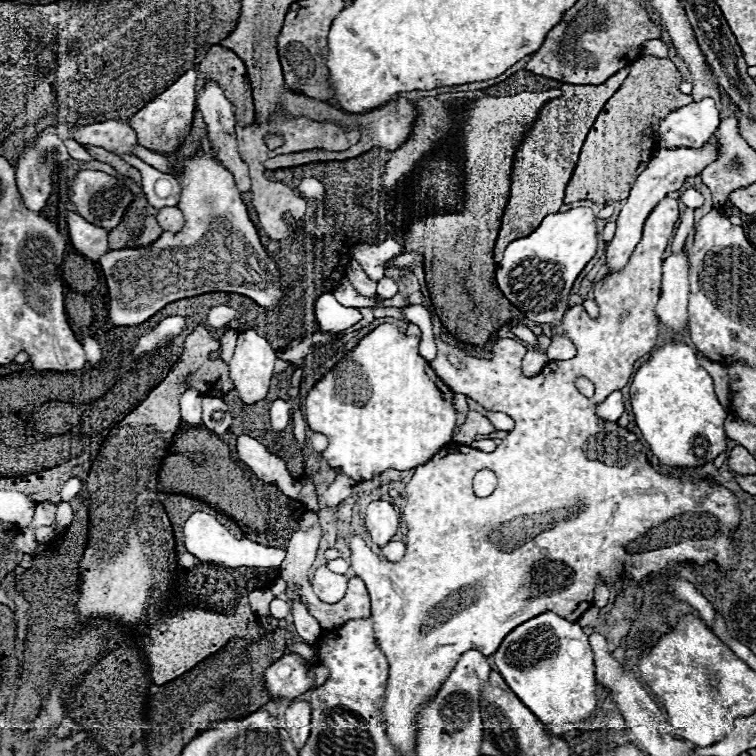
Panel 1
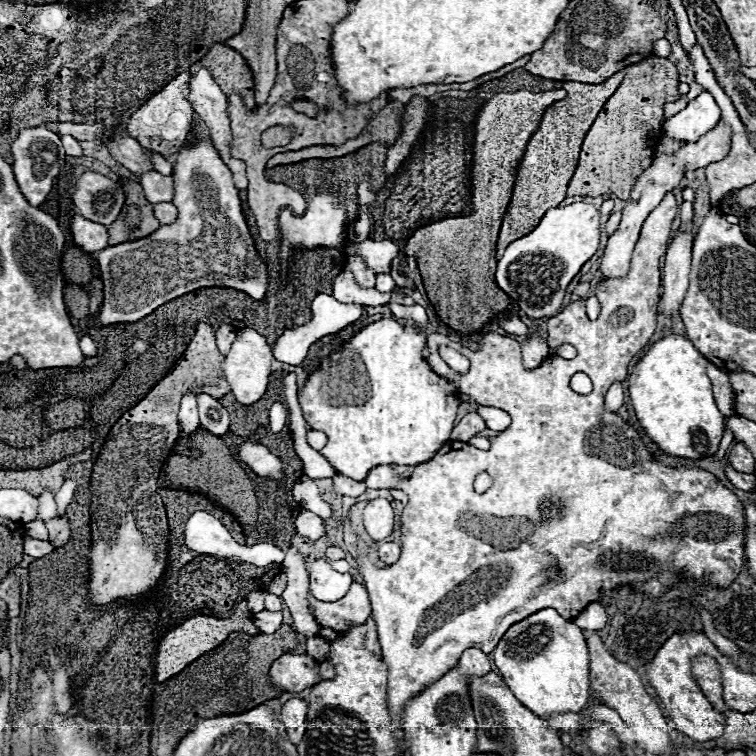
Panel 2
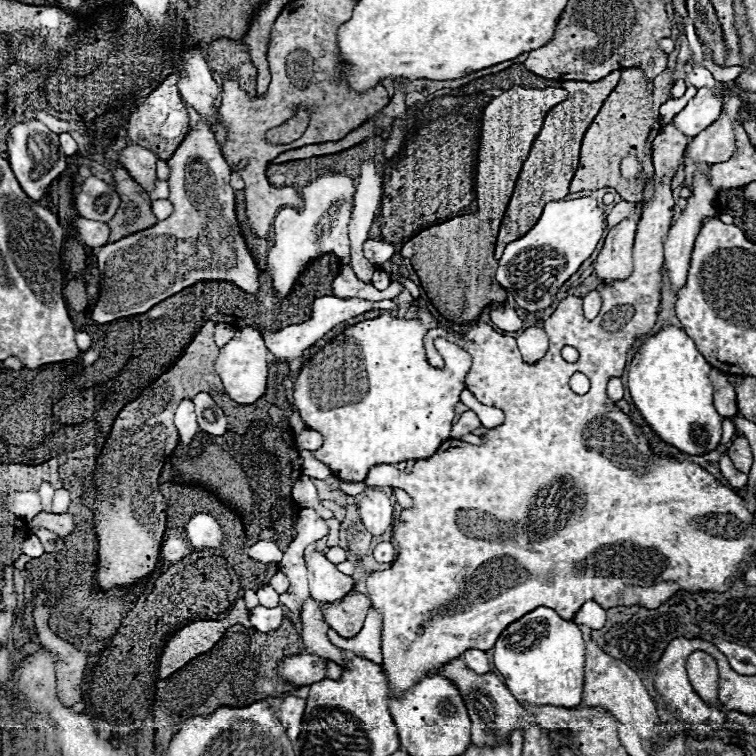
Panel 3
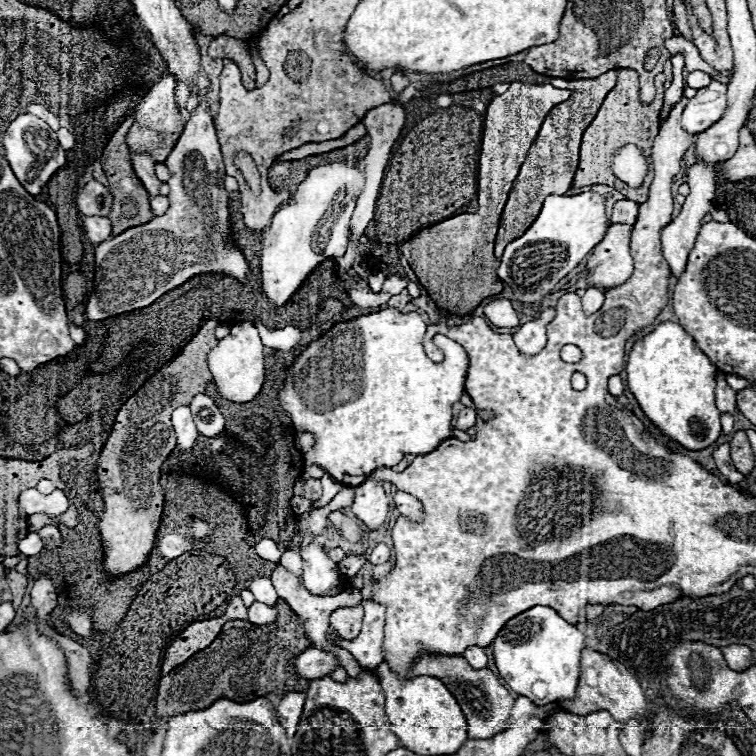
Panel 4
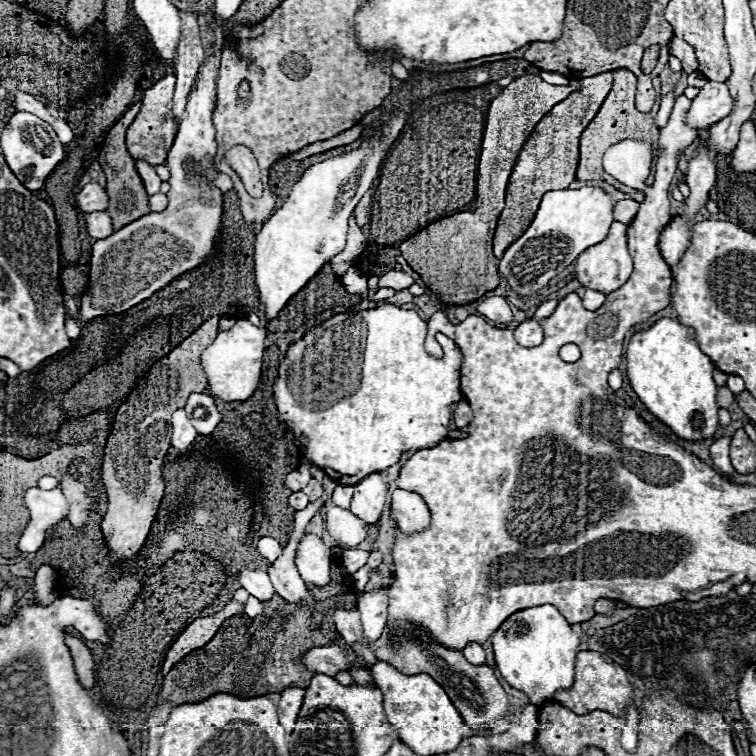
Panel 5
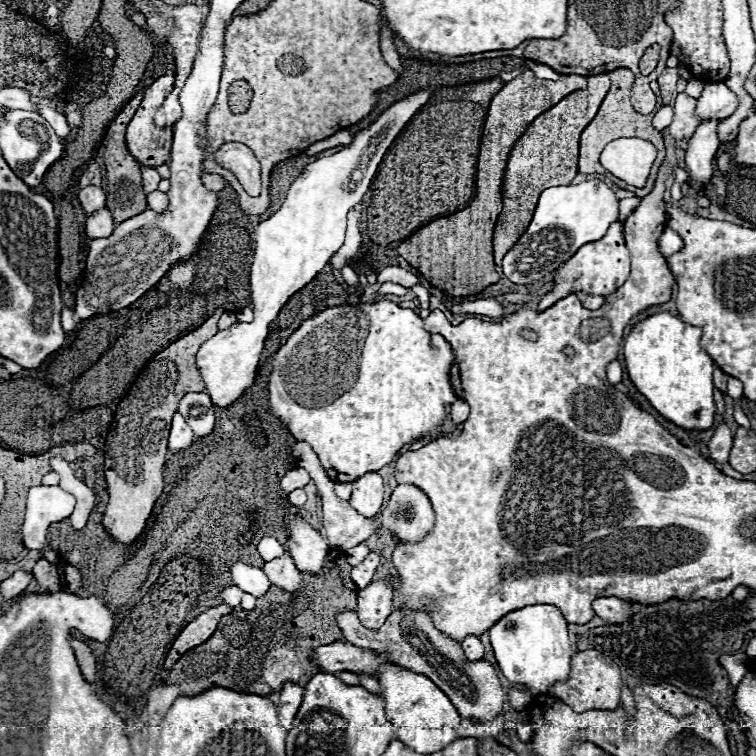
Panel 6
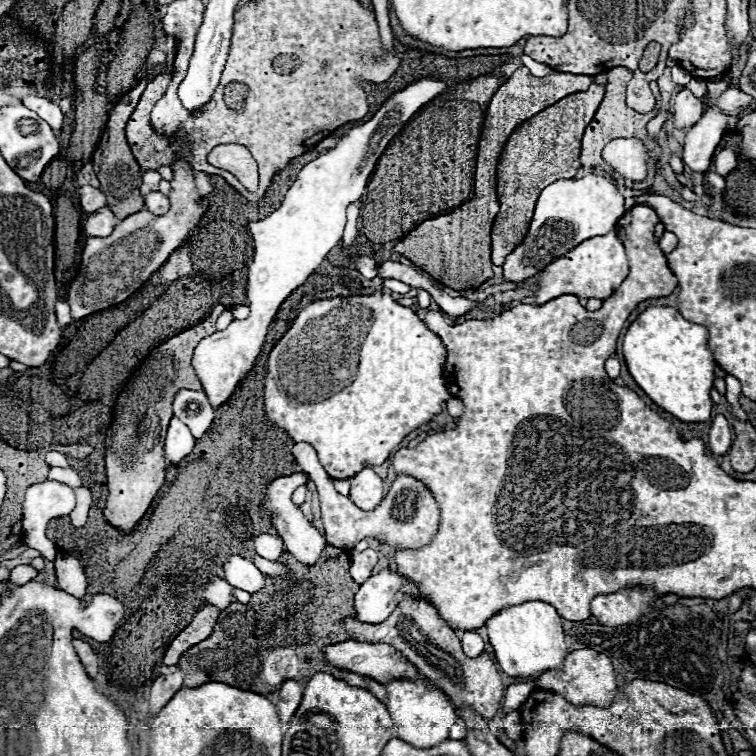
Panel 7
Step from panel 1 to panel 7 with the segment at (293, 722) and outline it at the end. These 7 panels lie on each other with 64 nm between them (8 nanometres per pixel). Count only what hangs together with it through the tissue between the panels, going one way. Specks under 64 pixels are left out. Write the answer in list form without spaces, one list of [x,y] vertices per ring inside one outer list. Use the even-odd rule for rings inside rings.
[[[286,680],[280,688],[280,700],[278,700],[278,714],[280,714],[280,720],[282,724],[288,724],[302,700],[302,692],[304,692],[304,686],[294,682],[294,680]]]

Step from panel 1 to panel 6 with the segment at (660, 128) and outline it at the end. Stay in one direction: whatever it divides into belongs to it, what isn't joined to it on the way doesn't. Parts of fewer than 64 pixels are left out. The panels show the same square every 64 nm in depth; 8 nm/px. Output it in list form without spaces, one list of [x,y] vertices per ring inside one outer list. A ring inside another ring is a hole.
[[[708,82],[702,90],[702,96],[696,102],[696,114],[700,120],[726,118],[732,116],[738,108],[738,96],[724,82]]]

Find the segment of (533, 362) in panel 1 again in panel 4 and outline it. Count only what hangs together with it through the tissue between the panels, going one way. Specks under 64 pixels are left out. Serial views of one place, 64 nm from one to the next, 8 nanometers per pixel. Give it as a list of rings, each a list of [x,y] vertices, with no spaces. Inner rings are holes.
[[[544,308],[532,322],[522,324],[514,332],[514,342],[524,354],[538,354],[546,346],[546,324],[554,318],[554,308]]]

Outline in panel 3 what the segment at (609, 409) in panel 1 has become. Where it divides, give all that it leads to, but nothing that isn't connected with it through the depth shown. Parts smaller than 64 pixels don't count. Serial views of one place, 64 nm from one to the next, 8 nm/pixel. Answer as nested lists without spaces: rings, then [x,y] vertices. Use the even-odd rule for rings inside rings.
[[[610,378],[610,382],[608,382],[608,396],[612,398],[612,402],[622,400],[622,396],[624,396],[624,388],[622,388],[620,378]]]

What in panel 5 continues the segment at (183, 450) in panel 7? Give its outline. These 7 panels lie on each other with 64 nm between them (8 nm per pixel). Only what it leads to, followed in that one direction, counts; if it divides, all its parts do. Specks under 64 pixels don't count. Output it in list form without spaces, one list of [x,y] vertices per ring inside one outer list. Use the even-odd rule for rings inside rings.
[[[180,408],[172,414],[172,448],[186,450],[196,438],[196,430],[190,424],[186,412]]]

